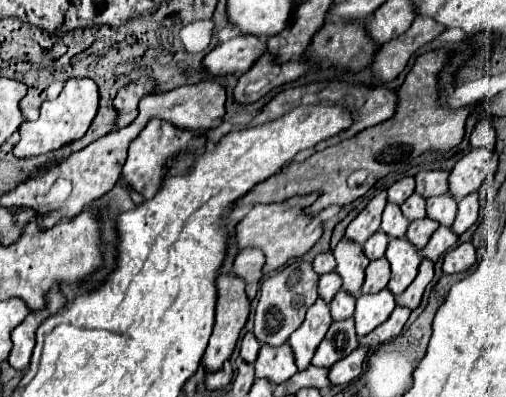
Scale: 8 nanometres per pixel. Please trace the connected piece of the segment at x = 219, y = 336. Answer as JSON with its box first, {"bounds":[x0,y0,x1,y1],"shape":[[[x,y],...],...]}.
{"bounds":[203,273,251,371],"shape":[[[227,273],[227,275],[219,275],[217,277],[217,311],[215,311],[215,327],[213,327],[213,335],[209,339],[209,347],[205,351],[205,357],[203,357],[203,365],[209,369],[209,371],[217,371],[217,367],[223,365],[223,361],[227,361],[237,345],[237,339],[239,339],[239,333],[241,329],[245,327],[247,323],[247,317],[249,317],[249,305],[251,301],[247,299],[245,295],[245,281],[239,279],[237,275],[233,273]]]}

